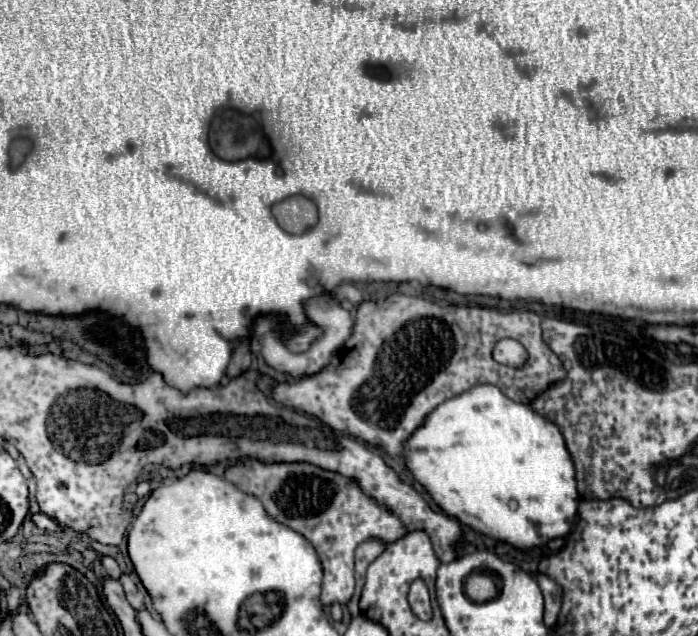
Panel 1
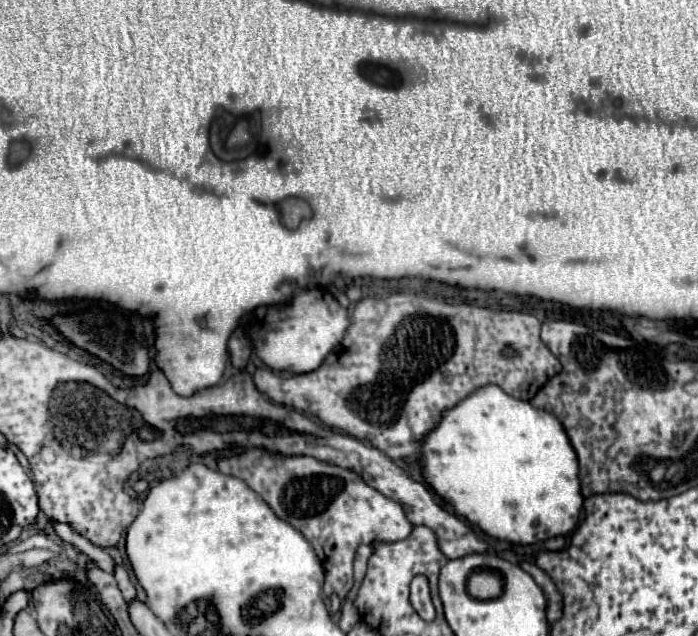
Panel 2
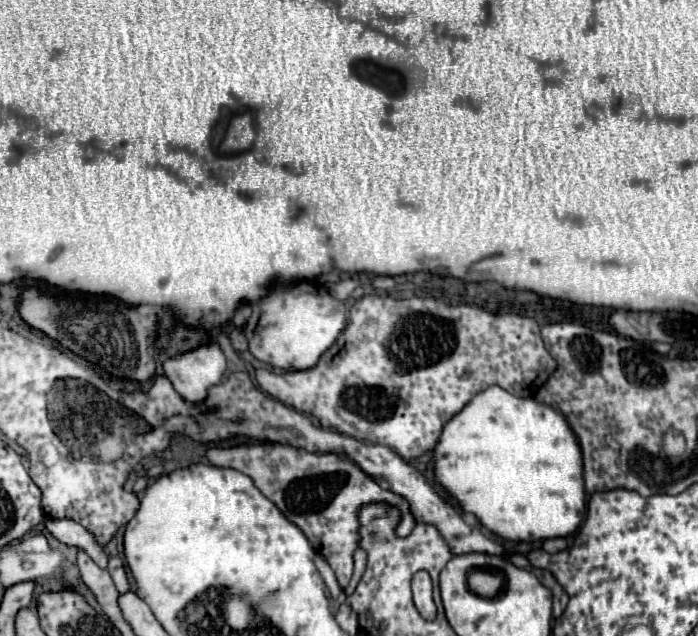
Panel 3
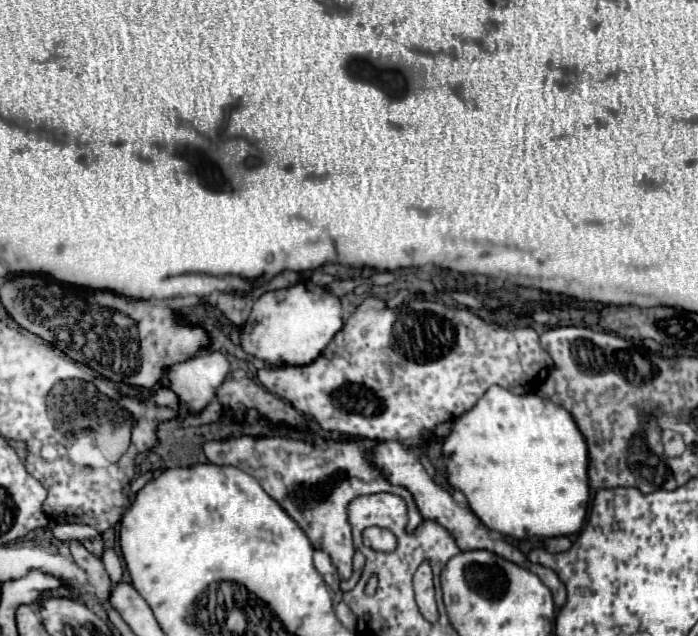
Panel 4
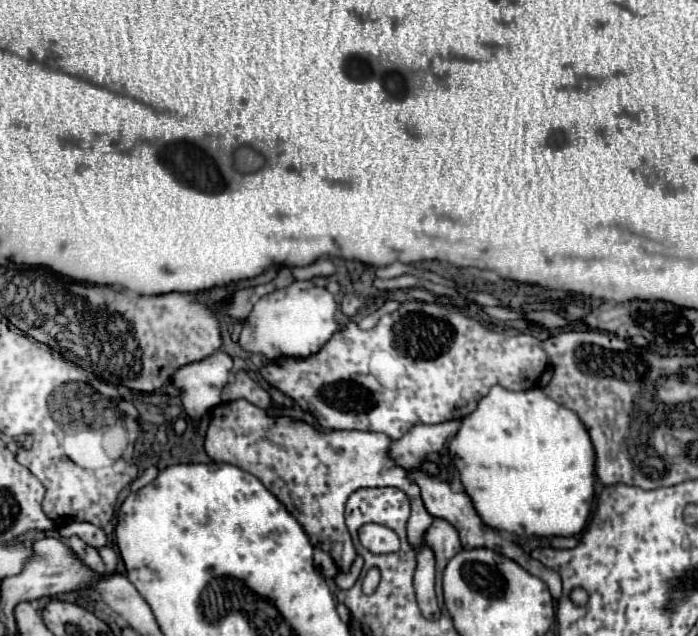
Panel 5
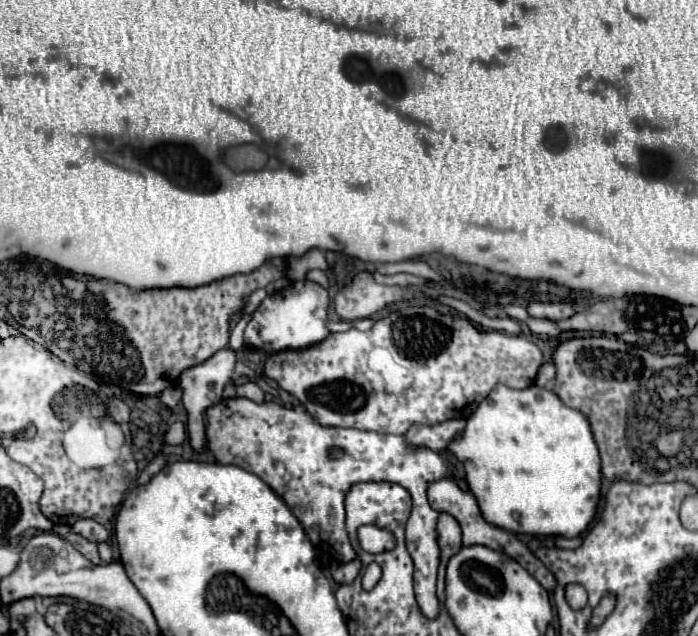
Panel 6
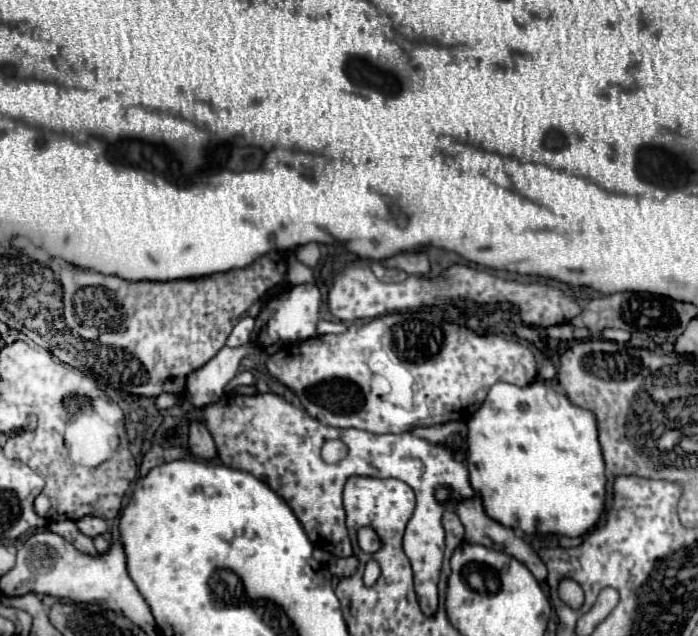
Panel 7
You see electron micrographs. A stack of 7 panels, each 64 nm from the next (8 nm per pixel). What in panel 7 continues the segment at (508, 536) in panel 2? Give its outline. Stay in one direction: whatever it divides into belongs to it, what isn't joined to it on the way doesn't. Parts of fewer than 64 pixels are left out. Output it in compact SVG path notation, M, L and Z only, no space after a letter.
M496 382L490 392L486 402L480 406L480 410L468 420L468 470L470 470L470 484L472 488L482 496L484 510L488 516L492 516L496 522L522 530L526 534L534 532L544 532L544 534L555 534L558 536L584 536L590 528L596 526L604 512L606 504L606 468L604 468L604 458L598 442L598 428L596 428L596 416L592 416L590 410L584 410L580 406L574 406L562 392L554 390L546 382L532 382L528 386L512 386L506 382Z

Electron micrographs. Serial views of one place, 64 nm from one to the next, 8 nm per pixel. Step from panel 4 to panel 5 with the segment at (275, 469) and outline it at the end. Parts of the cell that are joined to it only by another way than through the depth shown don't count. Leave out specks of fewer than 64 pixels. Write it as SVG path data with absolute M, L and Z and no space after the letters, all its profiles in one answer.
M248 400L222 402L212 408L210 426L206 432L204 448L214 462L234 464L254 474L300 522L310 542L328 552L336 566L348 572L352 558L352 538L344 524L344 504L358 488L368 486L396 486L404 490L412 504L408 520L408 542L416 550L417 566L413 585L420 612L424 618L438 620L440 608L434 594L436 560L424 536L434 520L424 508L420 488L408 478L408 470L390 458L392 438L380 432L360 430L330 430L322 432L304 420L290 416L270 416L266 410L250 404Z

